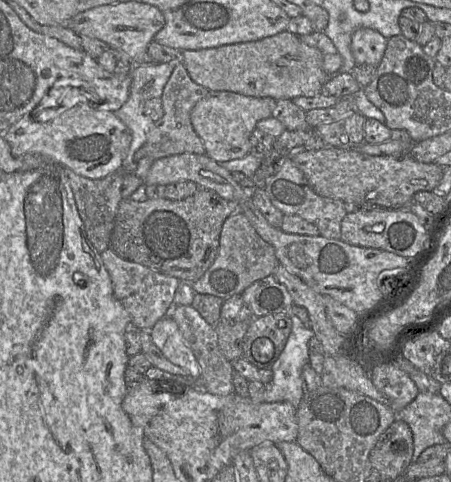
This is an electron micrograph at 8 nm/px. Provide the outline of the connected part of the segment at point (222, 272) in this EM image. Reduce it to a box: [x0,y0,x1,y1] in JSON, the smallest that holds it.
[191,211,278,299]

